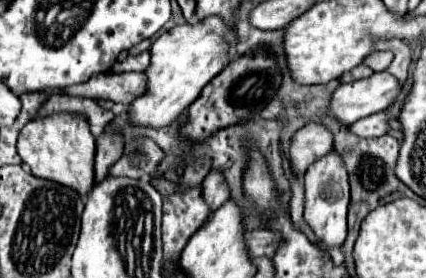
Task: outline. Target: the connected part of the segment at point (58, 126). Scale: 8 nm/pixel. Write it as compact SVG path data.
M60 113L28 121L18 137L18 155L22 157L22 163L28 165L32 175L52 179L60 185L72 187L80 195L86 195L86 191L94 185L94 143L94 135L90 133L84 115Z

